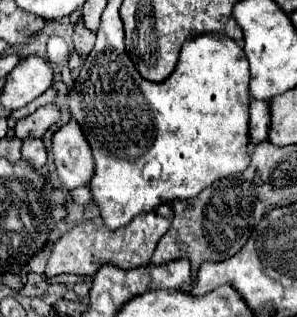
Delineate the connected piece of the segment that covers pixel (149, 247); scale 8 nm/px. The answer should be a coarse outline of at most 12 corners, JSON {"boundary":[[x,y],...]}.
{"boundary":[[168,204],[110,230],[76,224],[50,252],[46,276],[94,276],[102,264],[150,264],[172,224]]}

